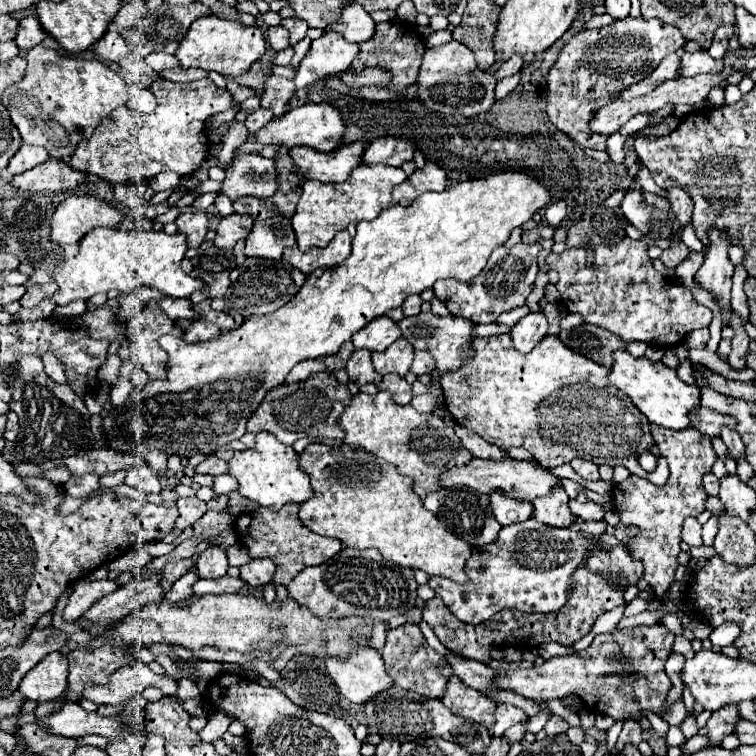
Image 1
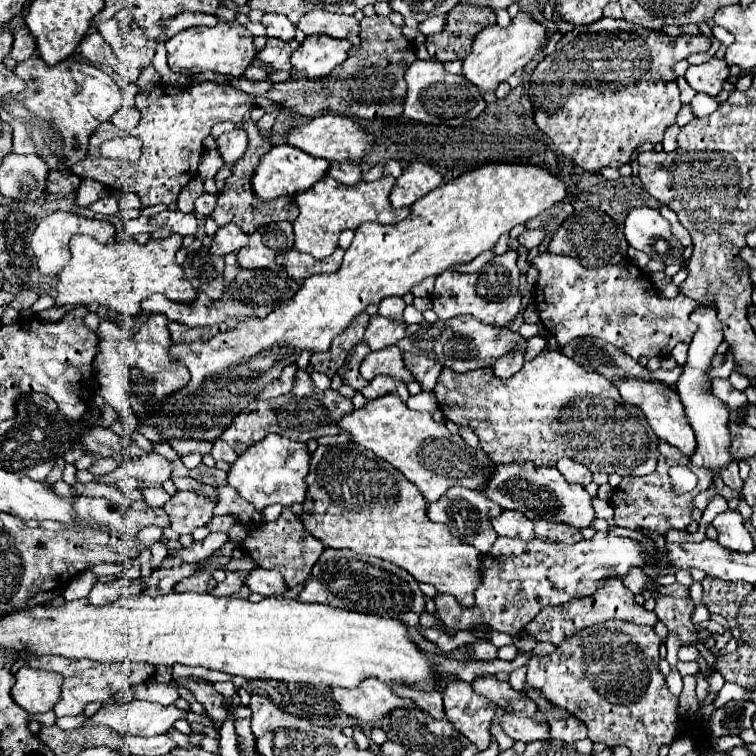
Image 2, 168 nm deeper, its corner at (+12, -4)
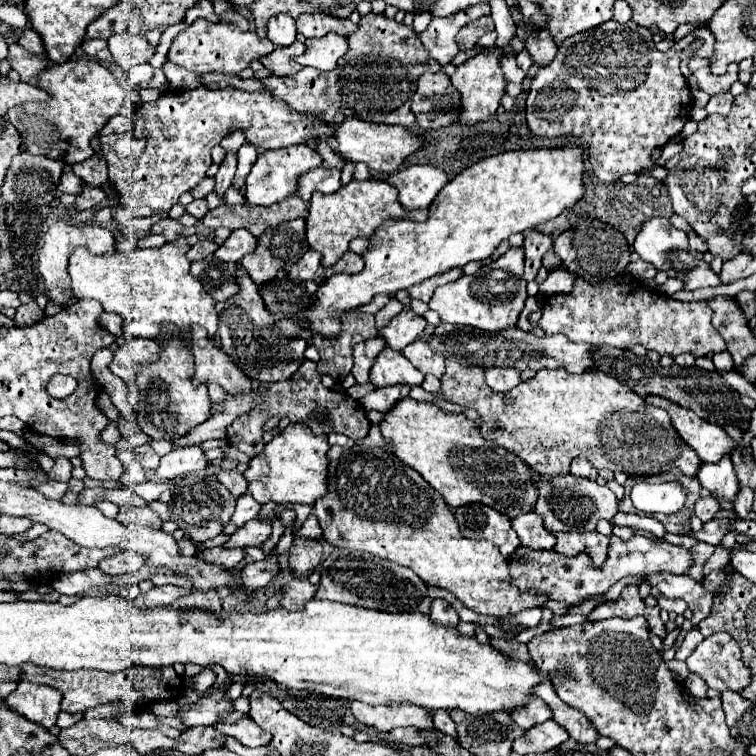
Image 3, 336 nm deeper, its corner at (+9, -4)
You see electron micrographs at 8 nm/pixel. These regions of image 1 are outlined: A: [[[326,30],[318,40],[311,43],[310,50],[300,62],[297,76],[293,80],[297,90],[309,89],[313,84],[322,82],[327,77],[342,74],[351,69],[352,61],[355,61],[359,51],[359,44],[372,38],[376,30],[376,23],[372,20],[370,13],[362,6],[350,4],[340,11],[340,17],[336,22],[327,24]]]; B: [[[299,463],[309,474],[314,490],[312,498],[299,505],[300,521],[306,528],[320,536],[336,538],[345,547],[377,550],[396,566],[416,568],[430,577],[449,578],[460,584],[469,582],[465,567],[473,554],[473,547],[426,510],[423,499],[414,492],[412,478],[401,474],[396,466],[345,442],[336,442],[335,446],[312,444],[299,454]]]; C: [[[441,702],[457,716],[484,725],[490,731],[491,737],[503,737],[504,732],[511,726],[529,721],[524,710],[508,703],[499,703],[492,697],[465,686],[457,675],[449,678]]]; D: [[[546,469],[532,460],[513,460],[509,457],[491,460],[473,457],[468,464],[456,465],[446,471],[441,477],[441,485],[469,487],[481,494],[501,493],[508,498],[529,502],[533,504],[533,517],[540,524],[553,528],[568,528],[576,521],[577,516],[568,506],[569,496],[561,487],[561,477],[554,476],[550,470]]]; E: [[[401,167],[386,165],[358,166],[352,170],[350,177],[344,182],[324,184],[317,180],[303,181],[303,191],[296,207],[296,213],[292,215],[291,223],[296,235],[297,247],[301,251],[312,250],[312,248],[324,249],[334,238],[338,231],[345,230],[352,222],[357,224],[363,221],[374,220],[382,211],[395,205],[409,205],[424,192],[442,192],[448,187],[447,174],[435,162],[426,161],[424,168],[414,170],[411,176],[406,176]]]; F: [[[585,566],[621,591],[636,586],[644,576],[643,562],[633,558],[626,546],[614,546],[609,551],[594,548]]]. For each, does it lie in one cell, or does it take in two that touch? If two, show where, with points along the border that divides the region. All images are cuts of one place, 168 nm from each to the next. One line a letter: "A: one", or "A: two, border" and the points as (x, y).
A: two, border (325, 32), (331, 30), (339, 32), (348, 41), (358, 44)
B: one
C: two, border (499, 703), (494, 711), (494, 721), (490, 731)
D: two, border (560, 487), (556, 486), (548, 494), (536, 497), (530, 502)
E: two, border (406, 176), (391, 192), (391, 197), (395, 204)
F: one

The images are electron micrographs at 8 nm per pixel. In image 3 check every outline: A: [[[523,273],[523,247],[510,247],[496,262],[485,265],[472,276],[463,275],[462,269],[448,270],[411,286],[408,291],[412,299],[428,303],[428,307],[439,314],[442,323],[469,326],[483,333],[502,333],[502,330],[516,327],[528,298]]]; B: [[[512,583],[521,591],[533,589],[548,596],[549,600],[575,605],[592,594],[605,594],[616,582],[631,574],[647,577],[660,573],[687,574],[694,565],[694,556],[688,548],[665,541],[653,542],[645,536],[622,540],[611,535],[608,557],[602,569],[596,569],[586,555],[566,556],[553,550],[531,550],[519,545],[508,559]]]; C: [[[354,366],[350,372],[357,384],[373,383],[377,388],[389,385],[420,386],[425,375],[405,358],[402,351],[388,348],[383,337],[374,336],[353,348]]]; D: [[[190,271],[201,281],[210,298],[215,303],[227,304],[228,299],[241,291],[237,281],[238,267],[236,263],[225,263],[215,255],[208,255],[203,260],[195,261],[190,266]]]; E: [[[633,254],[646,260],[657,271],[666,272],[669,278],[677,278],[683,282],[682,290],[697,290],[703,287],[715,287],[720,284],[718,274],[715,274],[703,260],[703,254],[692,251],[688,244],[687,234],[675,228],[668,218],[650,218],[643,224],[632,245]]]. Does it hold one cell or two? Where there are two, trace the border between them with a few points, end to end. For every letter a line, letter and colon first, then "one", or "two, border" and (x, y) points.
A: two, border (463, 275), (439, 285), (432, 293), (428, 303)
B: one
C: two, border (386, 347), (378, 354), (370, 367), (370, 382)
D: one
E: one

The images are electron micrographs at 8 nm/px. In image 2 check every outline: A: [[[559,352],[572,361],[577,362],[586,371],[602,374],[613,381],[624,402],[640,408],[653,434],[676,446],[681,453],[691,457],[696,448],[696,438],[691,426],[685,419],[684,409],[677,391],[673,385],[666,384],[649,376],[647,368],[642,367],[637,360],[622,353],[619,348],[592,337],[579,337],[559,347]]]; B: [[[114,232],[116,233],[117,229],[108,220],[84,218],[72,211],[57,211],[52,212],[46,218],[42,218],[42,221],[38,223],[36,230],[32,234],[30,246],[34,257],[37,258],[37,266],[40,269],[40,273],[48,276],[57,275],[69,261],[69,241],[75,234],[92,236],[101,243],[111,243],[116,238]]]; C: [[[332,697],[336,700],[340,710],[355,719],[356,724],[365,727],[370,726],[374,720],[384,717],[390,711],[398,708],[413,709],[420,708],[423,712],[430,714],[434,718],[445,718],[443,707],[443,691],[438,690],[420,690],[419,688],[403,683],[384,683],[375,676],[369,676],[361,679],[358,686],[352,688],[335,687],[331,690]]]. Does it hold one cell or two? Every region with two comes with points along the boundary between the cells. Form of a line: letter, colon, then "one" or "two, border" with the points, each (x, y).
A: two, border (652, 378), (643, 379), (635, 376), (624, 376), (612, 380)
B: one
C: two, border (390, 684), (390, 688), (396, 694), (407, 697), (415, 706)

